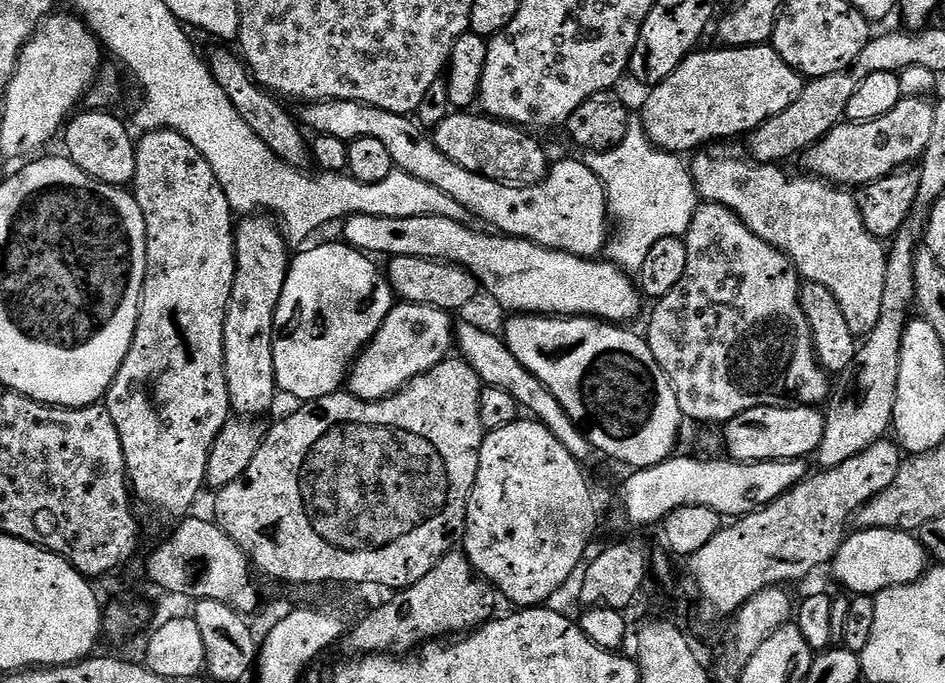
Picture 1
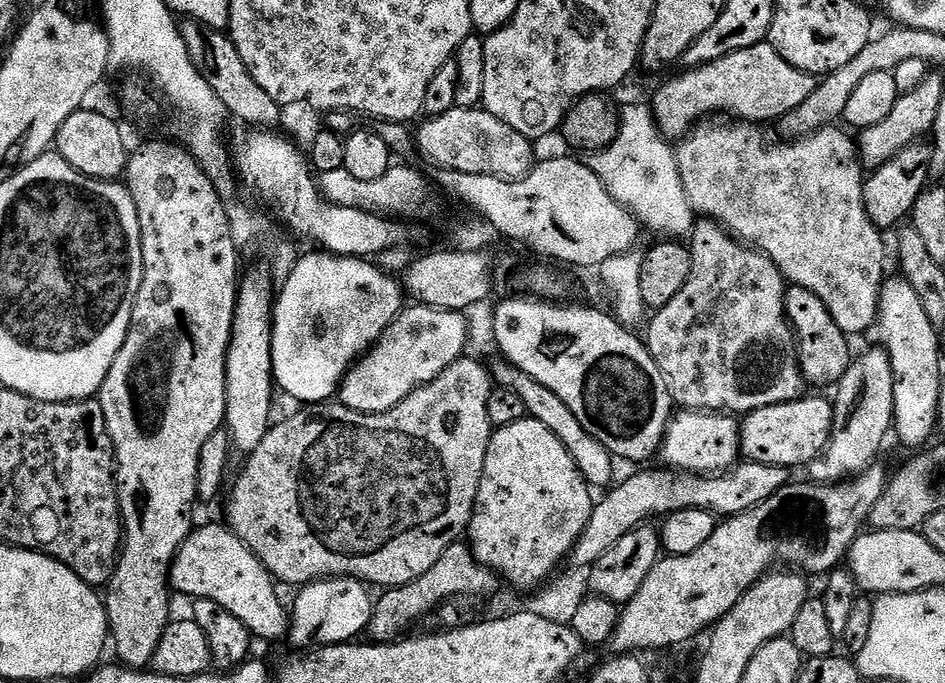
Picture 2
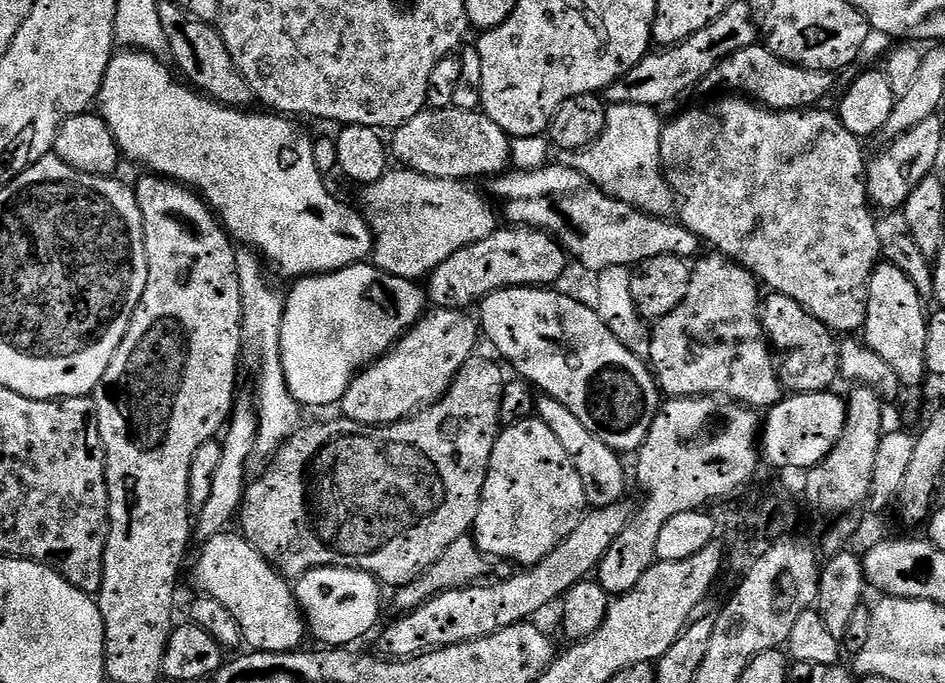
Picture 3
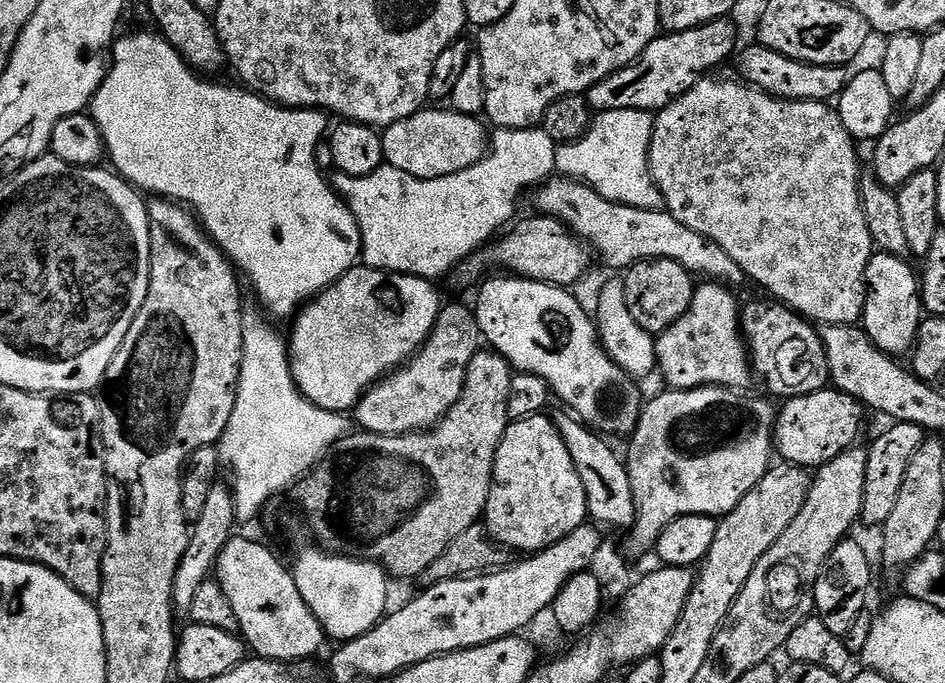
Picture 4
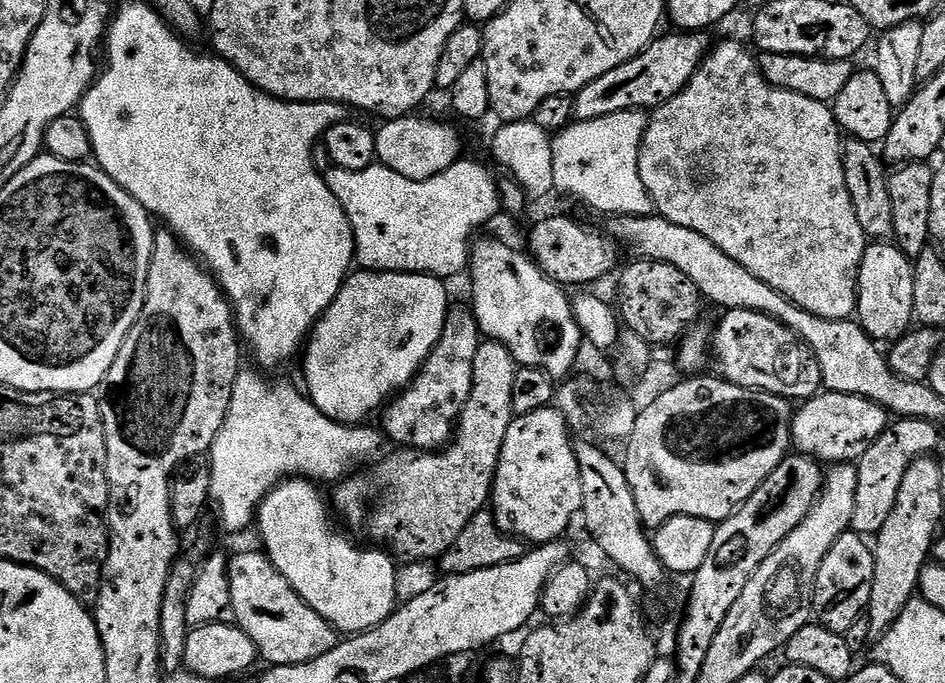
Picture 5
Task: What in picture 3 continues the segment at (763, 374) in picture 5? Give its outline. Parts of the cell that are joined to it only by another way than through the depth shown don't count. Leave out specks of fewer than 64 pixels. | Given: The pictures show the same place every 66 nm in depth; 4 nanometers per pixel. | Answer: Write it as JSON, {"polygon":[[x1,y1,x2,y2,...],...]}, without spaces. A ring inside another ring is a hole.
{"polygon":[[781,292,763,297,760,322,773,349,782,357,778,371,783,387,789,393,826,392,833,387,832,383,840,376,840,345,832,329,814,318,814,314,806,311,794,298]]}

